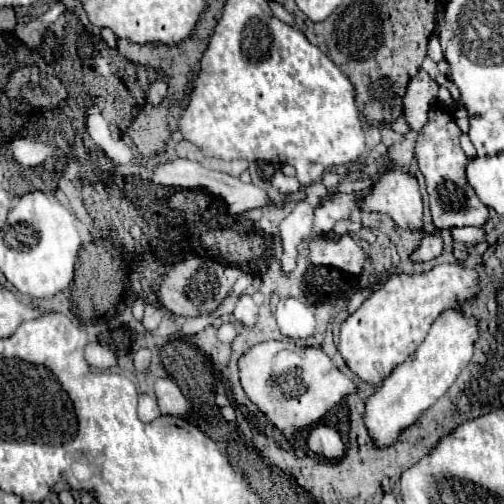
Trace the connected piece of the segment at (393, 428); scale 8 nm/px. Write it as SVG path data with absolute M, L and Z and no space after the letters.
M446 309L438 315L422 345L382 381L380 389L366 403L364 421L376 445L390 445L396 441L396 433L400 433L400 429L412 425L424 409L448 391L452 381L472 359L476 341L478 319L474 315L466 315L458 309Z

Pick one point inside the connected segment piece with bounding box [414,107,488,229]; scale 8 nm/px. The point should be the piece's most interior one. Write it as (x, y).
(453, 203)

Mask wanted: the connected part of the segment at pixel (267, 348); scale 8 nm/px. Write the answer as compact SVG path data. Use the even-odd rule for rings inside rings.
M270 339L252 345L238 359L238 371L248 399L278 429L310 427L336 403L358 389L356 381L342 373L322 349L298 345L294 341Z

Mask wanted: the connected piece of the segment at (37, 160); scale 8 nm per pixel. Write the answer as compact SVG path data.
M14 139L10 143L12 147L12 155L14 159L24 165L24 167L36 167L36 165L42 165L46 159L50 159L54 153L52 149L48 149L46 145L40 145L38 141L32 141L32 139Z

